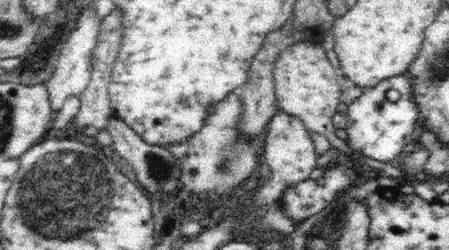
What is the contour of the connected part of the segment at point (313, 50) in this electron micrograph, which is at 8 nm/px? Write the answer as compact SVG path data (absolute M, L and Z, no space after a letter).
M305 40L287 47L275 60L273 71L275 96L280 109L300 119L308 132L326 136L332 147L338 149L339 153L348 153L353 162L367 164L386 176L392 176L396 167L352 151L346 141L336 136L337 128L334 126L333 119L343 108L340 101L342 90L338 84L338 74L320 42Z

